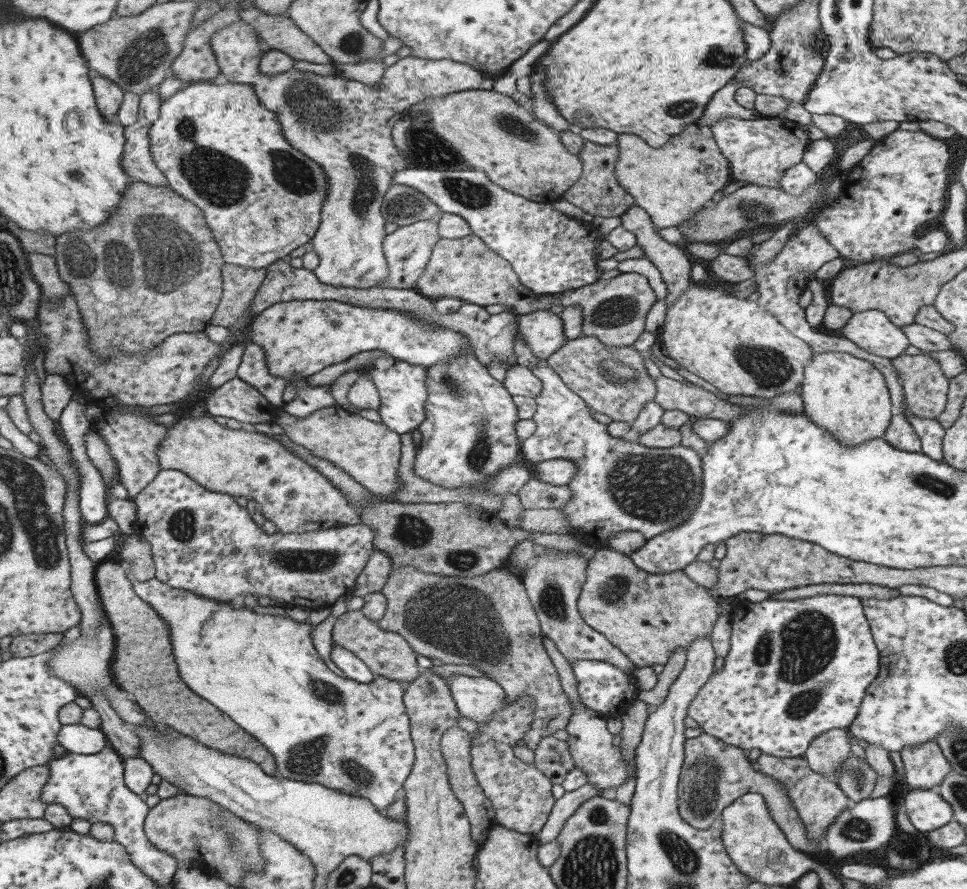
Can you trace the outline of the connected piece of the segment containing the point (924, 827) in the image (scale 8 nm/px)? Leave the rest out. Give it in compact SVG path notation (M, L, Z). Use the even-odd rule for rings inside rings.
M911 789L901 798L903 812L915 830L929 832L951 821L951 807L929 789Z

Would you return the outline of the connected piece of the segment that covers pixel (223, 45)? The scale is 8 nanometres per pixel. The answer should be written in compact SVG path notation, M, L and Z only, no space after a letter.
M240 20L225 27L212 38L212 45L221 65L222 79L235 83L247 83L254 87L260 102L269 110L275 111L283 125L287 140L315 162L318 162L328 174L329 194L325 201L322 224L311 239L314 252L319 256L320 264L313 274L325 284L344 286L345 288L375 288L387 277L385 258L386 230L383 230L383 218L379 206L383 194L389 188L391 174L397 168L403 168L404 158L394 142L393 130L396 121L403 116L411 105L427 97L445 97L446 94L462 90L489 90L494 78L490 74L473 70L469 65L447 59L428 59L408 55L385 67L379 84L367 84L347 78L341 74L323 76L314 72L299 72L294 68L283 74L264 74L261 71L263 50L261 37L249 22Z

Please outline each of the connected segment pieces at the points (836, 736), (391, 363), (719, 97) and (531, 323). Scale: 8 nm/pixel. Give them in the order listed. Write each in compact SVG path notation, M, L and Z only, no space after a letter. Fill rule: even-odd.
M832 729L811 740L803 757L811 772L834 781L837 778L838 766L849 755L849 737L843 729Z
M388 355L366 362L366 365L358 365L354 369L344 372L339 379L345 378L349 374L355 374L357 378L361 378L361 376L371 378L378 386L381 395L381 404L378 410L381 418L380 423L384 424L391 432L398 435L411 433L425 420L425 402L429 397L427 368L411 365Z
M731 79L725 86L714 92L701 116L695 120L695 124L709 127L712 122L717 122L720 118L745 119L759 116L757 112L749 112L742 106L735 104L734 92L737 87L741 87L738 80Z
M548 310L519 315L517 322L517 334L537 359L551 356L566 341L560 316Z

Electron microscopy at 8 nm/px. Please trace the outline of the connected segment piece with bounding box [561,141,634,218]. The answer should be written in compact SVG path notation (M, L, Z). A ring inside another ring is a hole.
M584 141L577 158L581 161L582 171L577 181L575 181L563 194L562 198L588 212L592 216L620 217L633 202L633 197L623 190L622 186L615 180L614 164L618 159L618 148L614 144L595 144Z

